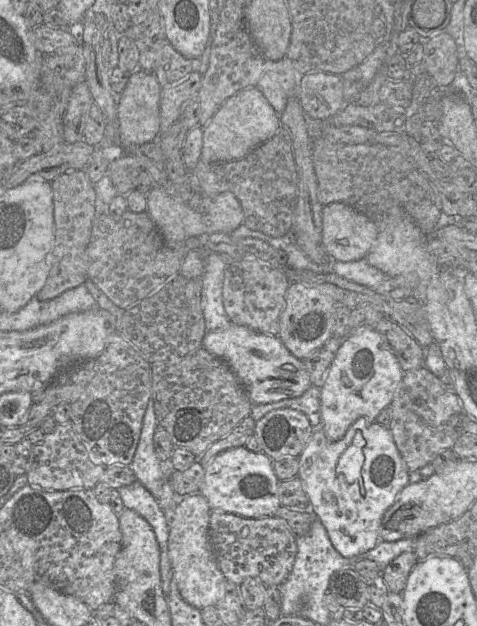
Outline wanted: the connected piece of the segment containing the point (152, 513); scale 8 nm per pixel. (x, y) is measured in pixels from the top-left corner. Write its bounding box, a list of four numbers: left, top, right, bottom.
[117,480,174,595]

